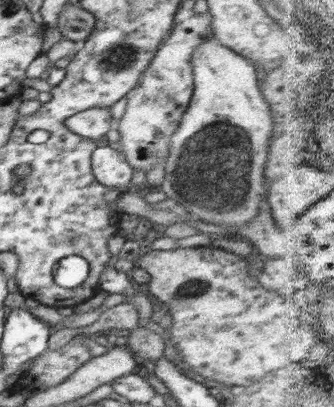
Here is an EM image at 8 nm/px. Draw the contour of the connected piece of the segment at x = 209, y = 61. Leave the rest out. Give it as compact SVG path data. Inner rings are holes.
M212 35L195 49L191 66L194 92L179 128L171 136L171 148L166 158L166 176L160 187L168 197L183 202L191 217L199 217L207 221L207 224L218 225L228 234L236 232L232 226L242 226L255 219L259 204L266 199L267 183L263 186L261 176L273 140L271 134L274 132L274 122L271 120L269 103L259 88L260 74L253 68L253 62L246 57L219 43Z

